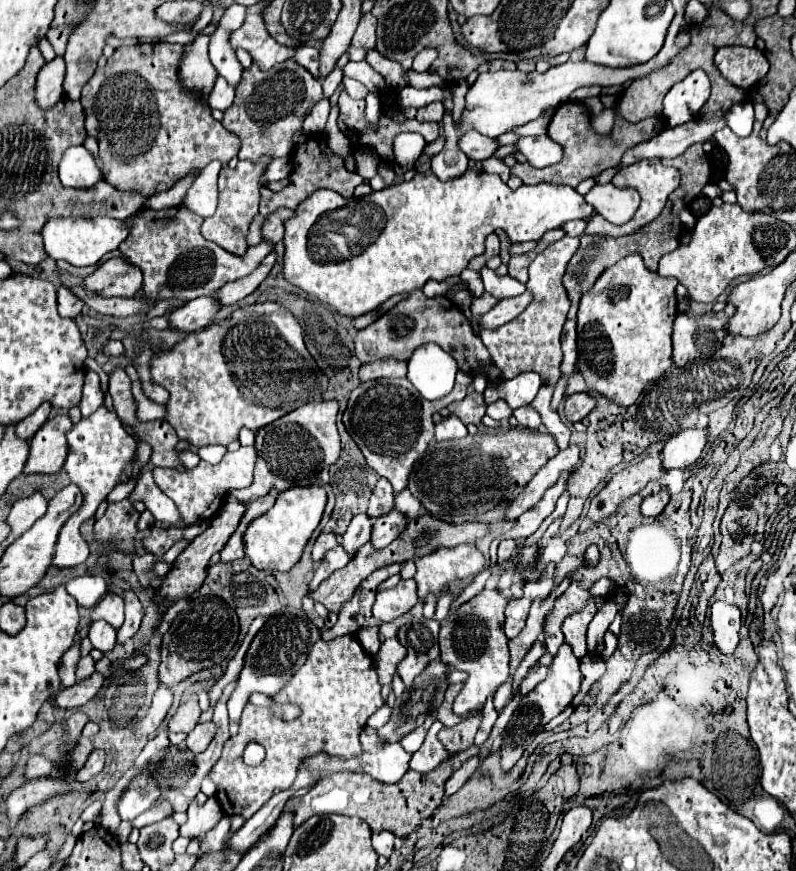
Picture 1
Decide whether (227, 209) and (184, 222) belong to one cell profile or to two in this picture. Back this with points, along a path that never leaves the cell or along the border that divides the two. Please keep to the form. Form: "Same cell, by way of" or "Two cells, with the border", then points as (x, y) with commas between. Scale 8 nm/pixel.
Two cells, with the border (204, 220), (200, 232), (207, 241), (212, 241), (225, 249), (225, 251), (230, 251), (233, 255), (238, 256), (245, 255), (248, 247)

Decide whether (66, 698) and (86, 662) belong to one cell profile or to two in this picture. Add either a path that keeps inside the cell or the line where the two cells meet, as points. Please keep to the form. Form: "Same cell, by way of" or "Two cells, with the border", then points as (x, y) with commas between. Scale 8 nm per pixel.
Two cells, with the border (77, 682), (79, 683), (79, 681), (83, 681), (83, 679), (88, 679), (89, 677), (91, 677), (91, 675), (93, 675), (93, 673), (96, 672)

